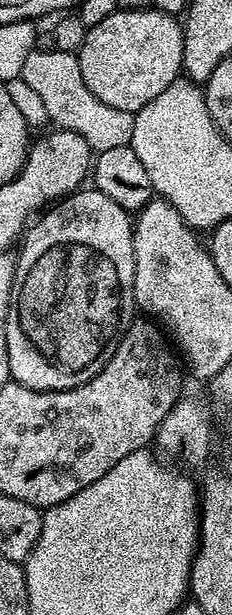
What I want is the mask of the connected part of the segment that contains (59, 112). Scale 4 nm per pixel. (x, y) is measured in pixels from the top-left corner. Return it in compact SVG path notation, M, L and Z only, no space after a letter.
M54 49L33 50L25 60L20 79L41 98L50 122L56 128L85 137L86 143L94 152L130 144L135 124L134 114L106 105L89 92L89 87L85 85L84 77L81 75L79 58L76 54Z

